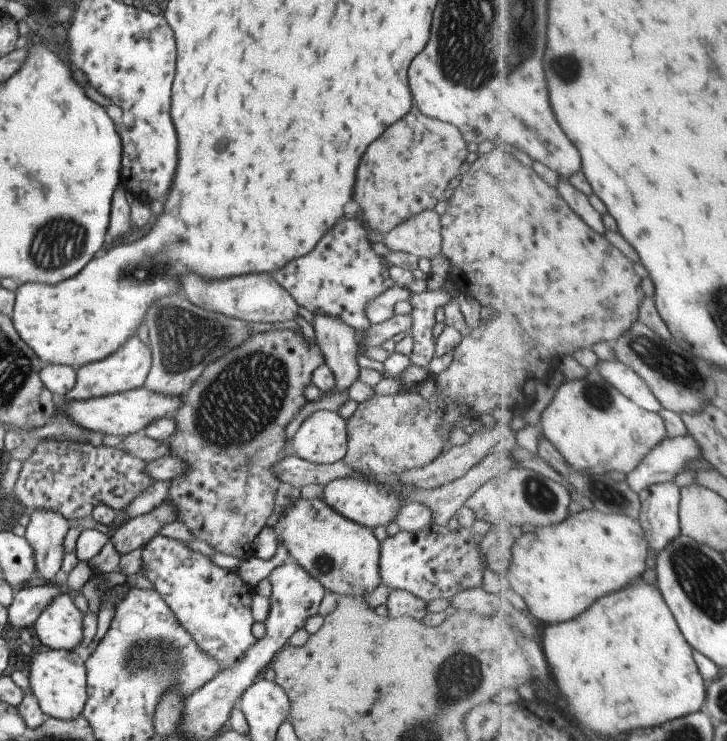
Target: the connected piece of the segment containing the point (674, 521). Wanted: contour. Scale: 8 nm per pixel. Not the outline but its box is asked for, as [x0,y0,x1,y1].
[642,482,683,552]

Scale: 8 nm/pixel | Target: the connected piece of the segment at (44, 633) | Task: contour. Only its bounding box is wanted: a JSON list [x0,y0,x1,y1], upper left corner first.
[34,593,84,651]

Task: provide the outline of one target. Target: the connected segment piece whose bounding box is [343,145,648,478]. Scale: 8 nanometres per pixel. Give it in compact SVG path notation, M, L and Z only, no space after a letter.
M498 145L500 152L492 150L486 154L486 148L483 147L478 153L471 156L466 163L463 171L459 173L452 188L448 192L450 202L447 202L448 210L440 216L441 233L442 233L442 256L450 262L449 276L452 280L468 280L468 292L470 292L470 284L486 284L486 288L490 290L500 290L500 286L506 286L506 290L500 290L496 294L508 294L508 312L496 312L494 316L484 317L478 328L470 329L470 332L461 338L461 341L453 350L453 358L451 364L440 373L428 376L422 383L412 388L405 388L398 391L394 396L378 396L374 395L374 400L366 400L366 402L358 403L358 407L352 416L346 421L347 434L347 450L343 461L354 468L356 472L364 474L364 476L375 476L378 478L391 478L406 472L406 470L414 470L422 468L429 462L436 460L442 451L451 447L450 432L457 426L469 426L471 423L480 420L489 420L492 417L500 416L518 416L521 417L523 411L534 404L538 400L538 396L542 396L542 392L536 392L535 384L549 382L554 376L554 372L563 367L564 359L568 354L574 354L580 348L595 348L596 344L601 342L615 343L621 336L624 336L634 324L640 321L640 308L642 302L648 297L642 290L642 278L634 268L634 260L630 260L630 256L626 256L625 252L616 244L612 244L608 240L607 235L600 234L598 230L594 230L582 216L578 216L578 212L568 204L568 200L561 194L559 188L552 187L544 178L538 176L538 172L526 164L522 164L514 154L510 152L502 152L502 146Z

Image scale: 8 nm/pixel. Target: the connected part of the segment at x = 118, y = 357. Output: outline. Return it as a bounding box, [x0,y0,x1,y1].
[64,335,152,402]

